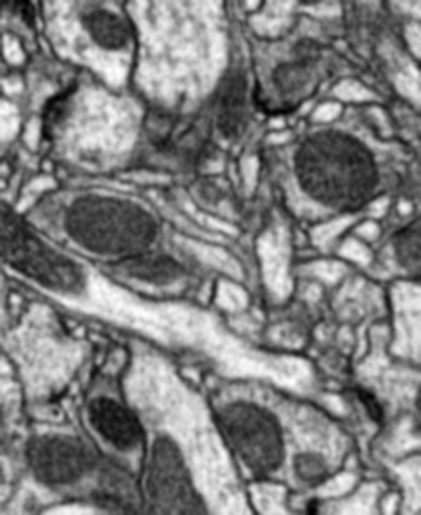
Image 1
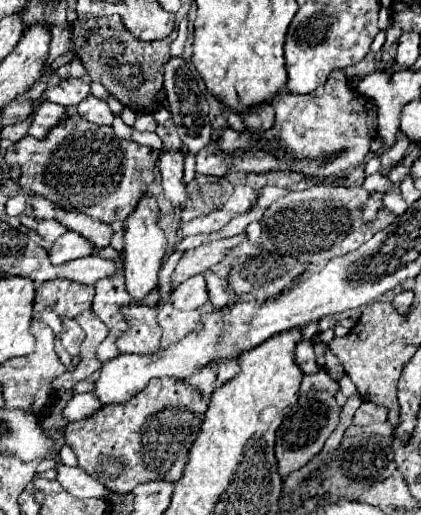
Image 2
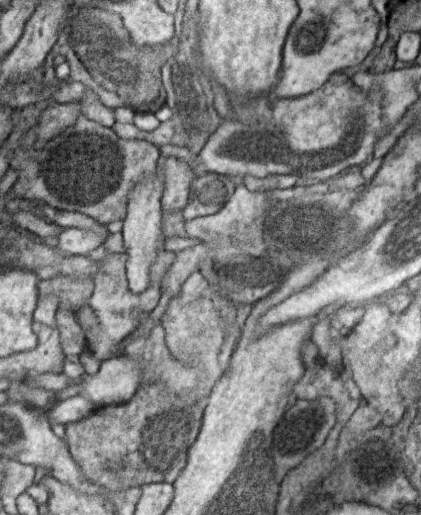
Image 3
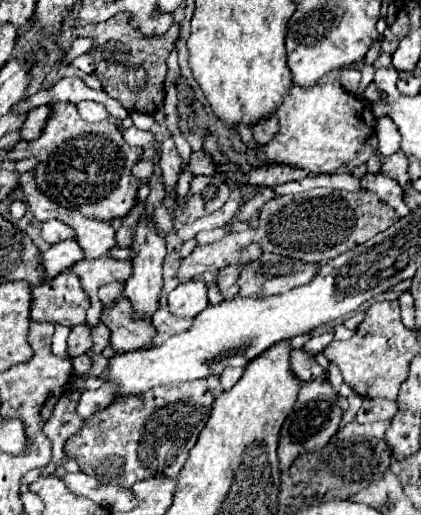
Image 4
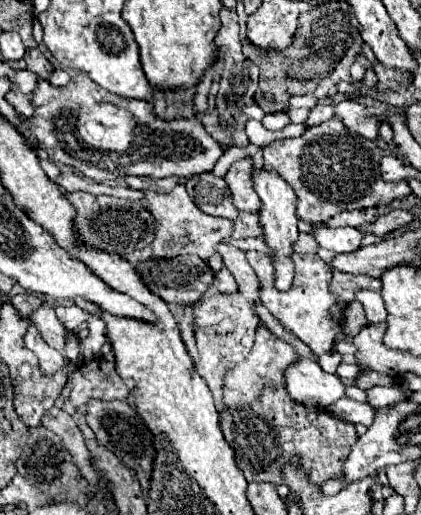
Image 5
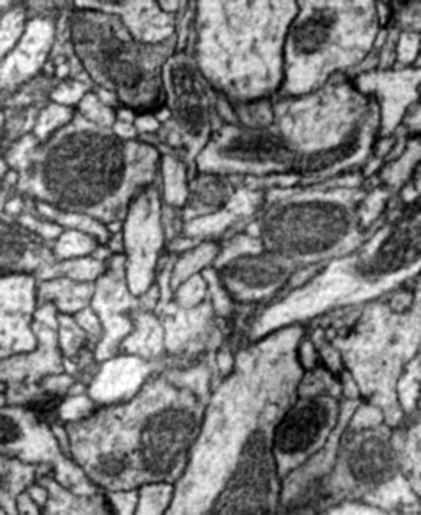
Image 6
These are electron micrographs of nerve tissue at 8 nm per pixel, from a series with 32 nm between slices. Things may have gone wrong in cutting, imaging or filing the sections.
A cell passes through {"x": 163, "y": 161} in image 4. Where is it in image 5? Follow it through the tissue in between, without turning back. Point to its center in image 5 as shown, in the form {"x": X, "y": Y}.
{"x": 238, "y": 177}

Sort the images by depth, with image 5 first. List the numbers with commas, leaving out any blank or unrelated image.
5, 3, 6, 2, 1, 4

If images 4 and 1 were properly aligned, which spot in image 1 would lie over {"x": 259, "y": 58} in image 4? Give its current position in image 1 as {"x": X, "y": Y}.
{"x": 161, "y": 58}

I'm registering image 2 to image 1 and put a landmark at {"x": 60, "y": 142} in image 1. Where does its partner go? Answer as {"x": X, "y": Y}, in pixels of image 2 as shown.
{"x": 360, "y": 142}

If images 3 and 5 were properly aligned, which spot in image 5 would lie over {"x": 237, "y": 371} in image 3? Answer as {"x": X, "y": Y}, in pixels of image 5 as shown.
{"x": 183, "y": 371}

